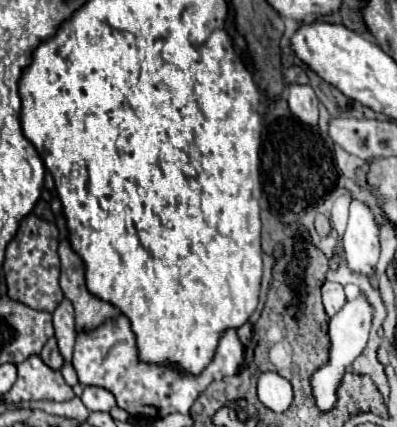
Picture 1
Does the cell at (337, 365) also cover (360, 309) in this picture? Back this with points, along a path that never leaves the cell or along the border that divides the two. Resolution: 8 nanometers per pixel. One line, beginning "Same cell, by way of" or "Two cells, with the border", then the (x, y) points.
Same cell, by way of (348, 337)

